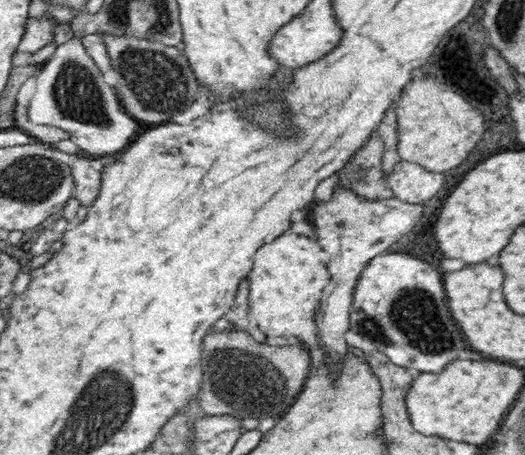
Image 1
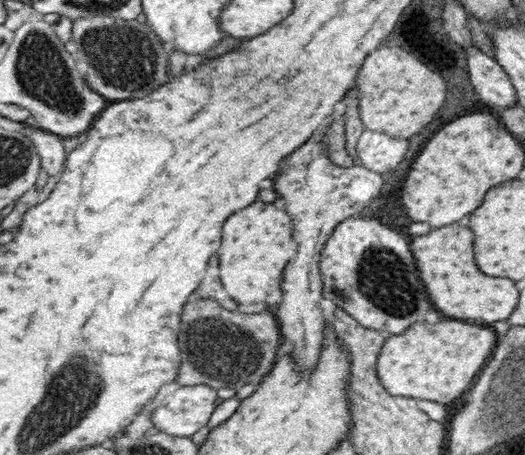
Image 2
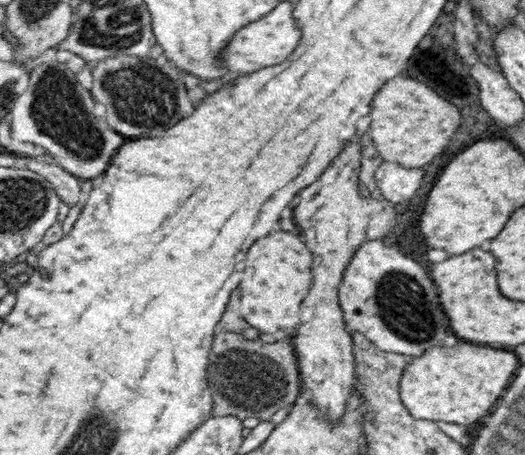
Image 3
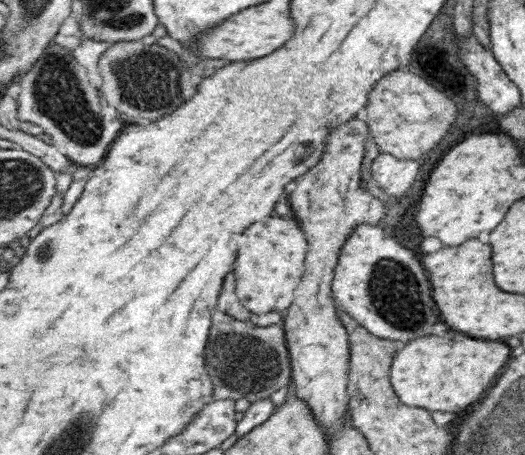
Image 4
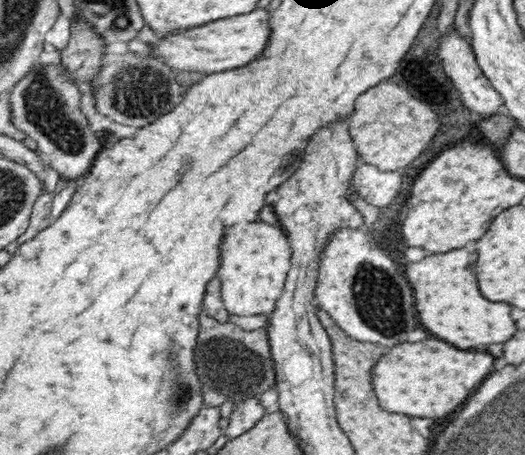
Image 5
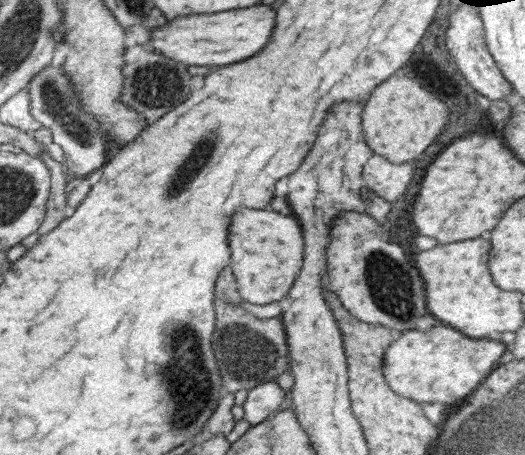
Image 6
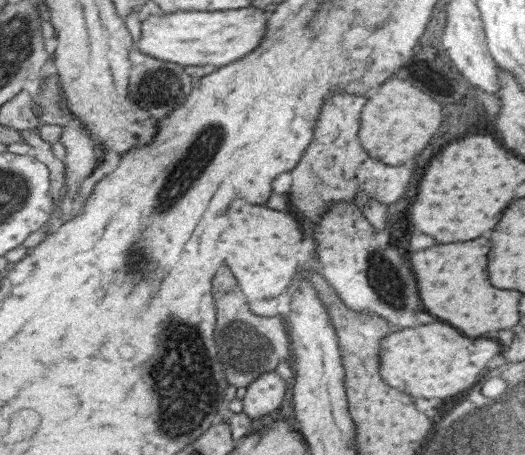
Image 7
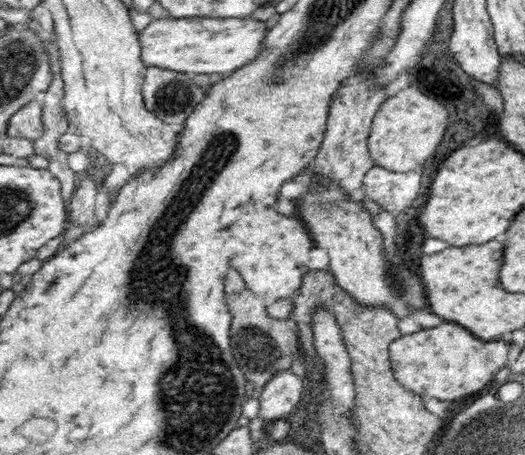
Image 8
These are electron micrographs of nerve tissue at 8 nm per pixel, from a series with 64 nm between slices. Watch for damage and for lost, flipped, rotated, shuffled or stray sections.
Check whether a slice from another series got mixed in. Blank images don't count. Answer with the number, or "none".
none

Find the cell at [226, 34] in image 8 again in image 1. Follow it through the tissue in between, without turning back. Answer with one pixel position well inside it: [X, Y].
[315, 34]

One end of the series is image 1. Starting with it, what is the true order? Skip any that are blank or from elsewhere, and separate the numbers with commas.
1, 2, 3, 4, 5, 6, 7, 8

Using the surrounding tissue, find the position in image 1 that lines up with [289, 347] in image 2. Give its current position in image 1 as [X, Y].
[315, 377]

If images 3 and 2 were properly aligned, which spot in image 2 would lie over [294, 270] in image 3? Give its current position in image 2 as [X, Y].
[272, 239]

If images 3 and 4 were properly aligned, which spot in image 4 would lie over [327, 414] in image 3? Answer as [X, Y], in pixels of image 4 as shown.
[320, 402]

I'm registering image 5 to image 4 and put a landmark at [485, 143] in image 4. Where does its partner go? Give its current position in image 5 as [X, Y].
[472, 153]

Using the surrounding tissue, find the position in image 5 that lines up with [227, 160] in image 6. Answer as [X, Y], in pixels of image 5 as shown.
[213, 169]

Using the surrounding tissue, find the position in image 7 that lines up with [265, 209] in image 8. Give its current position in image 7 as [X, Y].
[252, 201]

